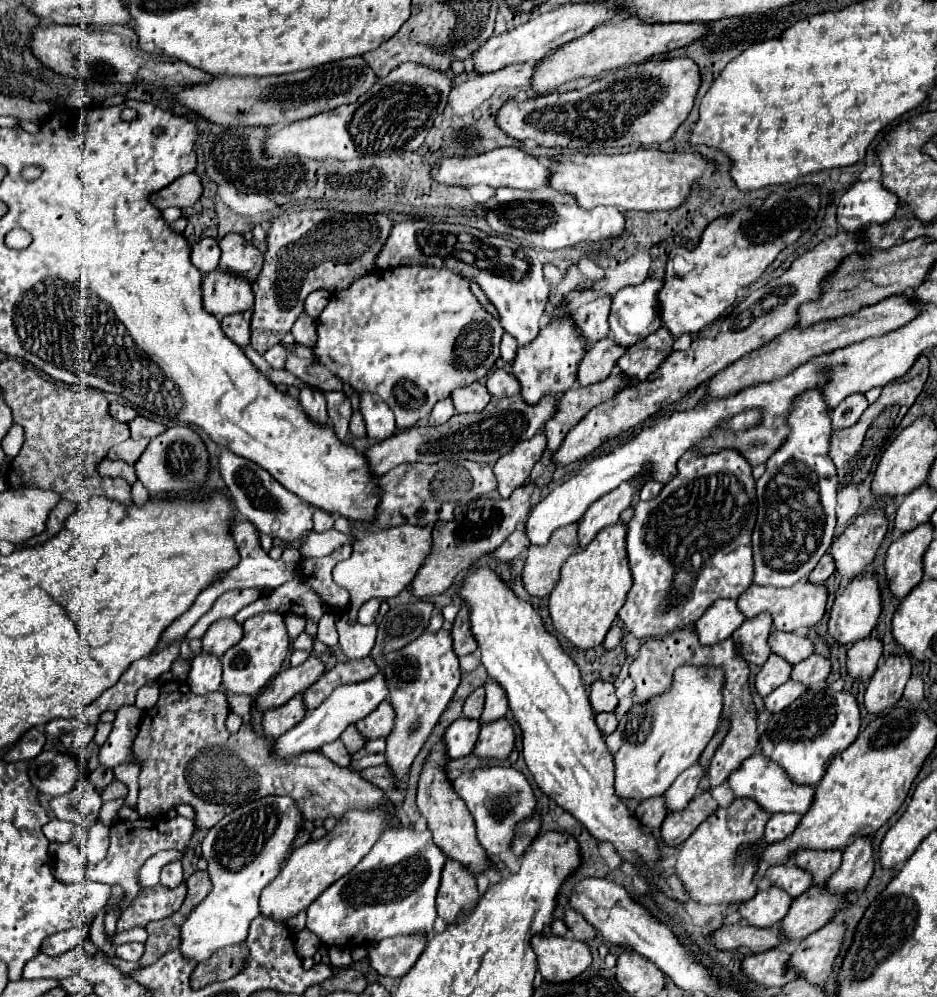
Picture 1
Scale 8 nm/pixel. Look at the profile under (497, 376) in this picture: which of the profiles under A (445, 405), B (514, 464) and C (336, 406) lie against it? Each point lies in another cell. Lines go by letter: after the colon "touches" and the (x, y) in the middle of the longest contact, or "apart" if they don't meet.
A: apart
B: apart
C: apart

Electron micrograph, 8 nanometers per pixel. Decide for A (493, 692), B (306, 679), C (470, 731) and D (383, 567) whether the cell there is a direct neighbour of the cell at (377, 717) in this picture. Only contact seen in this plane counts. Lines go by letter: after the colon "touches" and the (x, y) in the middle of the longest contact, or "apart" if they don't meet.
A: apart
B: apart
C: apart
D: apart

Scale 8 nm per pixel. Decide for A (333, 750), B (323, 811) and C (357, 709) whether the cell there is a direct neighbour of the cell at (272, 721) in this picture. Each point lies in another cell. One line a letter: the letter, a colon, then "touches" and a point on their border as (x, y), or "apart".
A: apart
B: touches (268, 738)
C: touches (292, 726)

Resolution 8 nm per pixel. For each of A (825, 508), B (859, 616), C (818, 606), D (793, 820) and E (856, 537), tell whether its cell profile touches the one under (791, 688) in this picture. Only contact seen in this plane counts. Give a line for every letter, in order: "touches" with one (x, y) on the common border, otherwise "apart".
A: apart
B: apart
C: apart
D: apart
E: apart

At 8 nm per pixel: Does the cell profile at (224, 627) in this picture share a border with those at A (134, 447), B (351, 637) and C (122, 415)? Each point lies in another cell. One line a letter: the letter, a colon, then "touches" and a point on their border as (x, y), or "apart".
A: apart
B: apart
C: apart

